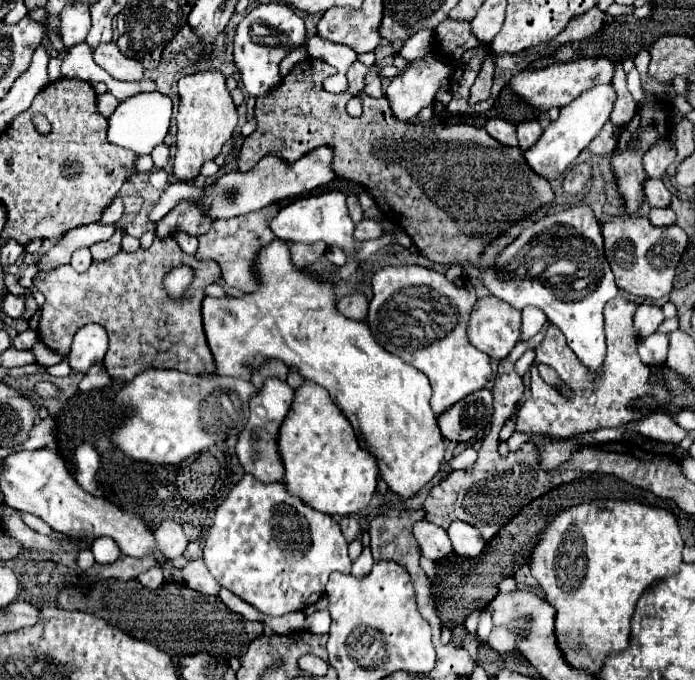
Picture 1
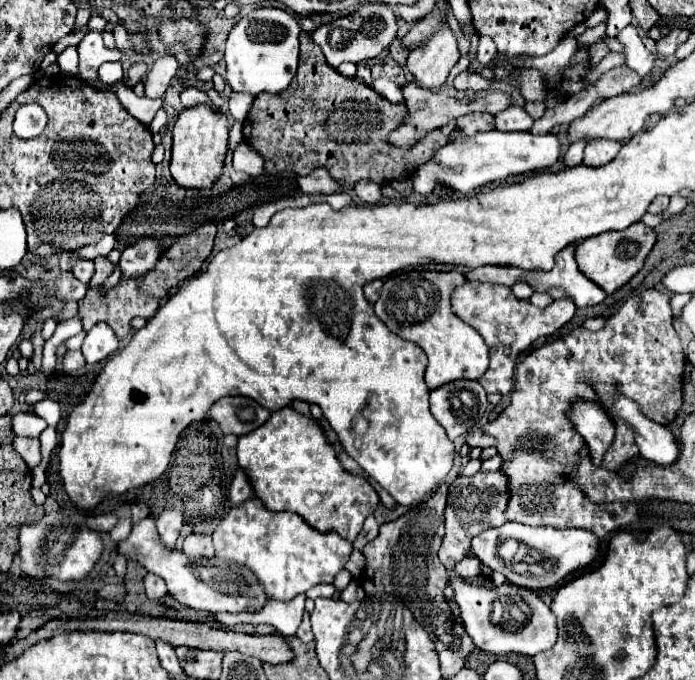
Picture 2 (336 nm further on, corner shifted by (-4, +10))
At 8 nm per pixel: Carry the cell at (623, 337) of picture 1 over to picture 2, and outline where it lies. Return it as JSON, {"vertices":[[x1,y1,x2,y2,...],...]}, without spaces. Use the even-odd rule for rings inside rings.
{"vertices":[[588,401,576,403,572,407,572,421,576,425,576,431,586,437,586,443,590,445,592,463,600,467,600,461,614,437,614,423,600,409,600,405,592,405]]}

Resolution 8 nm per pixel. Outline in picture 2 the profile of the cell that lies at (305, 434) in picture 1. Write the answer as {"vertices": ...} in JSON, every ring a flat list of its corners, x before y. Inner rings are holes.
{"vertices":[[292,407,274,411,262,427,238,437,236,457,254,495,266,509,296,513,312,529,320,533,334,531,350,543,358,537,364,519,372,515,380,503,376,491,364,477,350,475,342,469,322,427]]}

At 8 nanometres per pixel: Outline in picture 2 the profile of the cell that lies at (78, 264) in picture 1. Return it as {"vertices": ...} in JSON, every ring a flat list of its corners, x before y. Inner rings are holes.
{"vertices":[[80,259,72,267,72,275,82,283,88,283,92,279,92,273,94,273,94,261,88,259]]}

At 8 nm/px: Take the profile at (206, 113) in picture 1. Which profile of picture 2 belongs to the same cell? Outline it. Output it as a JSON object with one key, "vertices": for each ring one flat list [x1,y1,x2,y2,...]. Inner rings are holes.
{"vertices":[[198,105,184,109,172,129,172,159,170,173,180,187,186,189,210,189,222,175,224,157,228,151,228,119,222,113,214,113,210,107]]}

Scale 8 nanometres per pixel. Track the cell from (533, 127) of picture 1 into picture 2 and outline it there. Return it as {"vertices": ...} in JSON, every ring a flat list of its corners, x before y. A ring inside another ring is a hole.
{"vertices":[[508,107,494,115,498,131,528,131,534,119,524,111,524,107]]}

